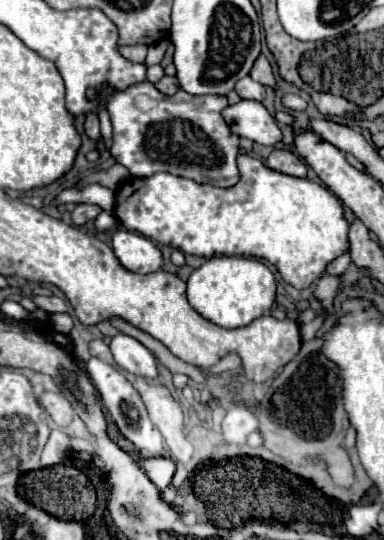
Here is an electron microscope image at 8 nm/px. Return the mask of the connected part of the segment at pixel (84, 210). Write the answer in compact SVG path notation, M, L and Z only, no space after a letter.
M80 203L80 205L76 205L76 209L72 211L72 223L74 225L84 225L86 221L92 221L92 219L96 219L98 217L98 213L100 213L100 207L96 207L96 205L86 205L86 203Z

